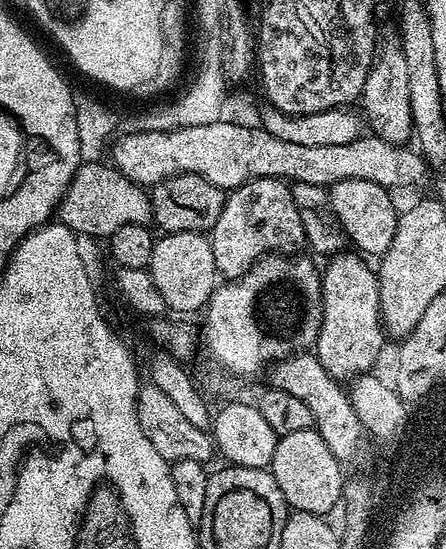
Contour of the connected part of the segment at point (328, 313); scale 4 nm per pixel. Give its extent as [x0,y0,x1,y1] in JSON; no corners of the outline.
[314,251,386,379]

